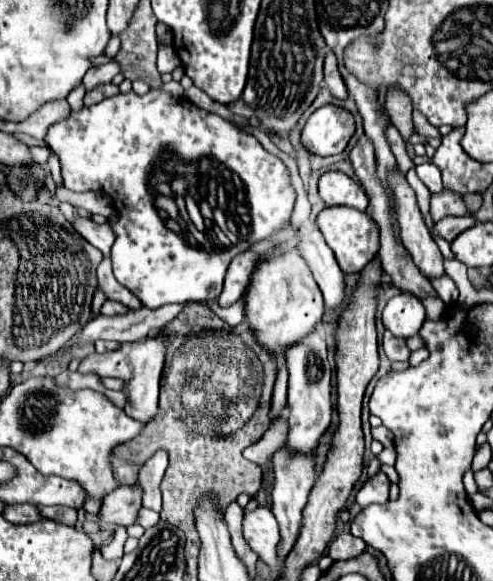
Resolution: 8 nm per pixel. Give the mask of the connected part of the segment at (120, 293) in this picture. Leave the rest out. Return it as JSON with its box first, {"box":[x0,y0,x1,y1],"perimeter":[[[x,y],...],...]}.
{"box":[97,259,141,309],"perimeter":[[[103,259],[97,267],[97,279],[99,279],[99,289],[105,291],[107,299],[115,299],[123,305],[127,305],[129,309],[137,309],[141,307],[141,301],[123,285],[119,285],[119,281],[115,279],[113,271],[111,271],[111,259]]]}

